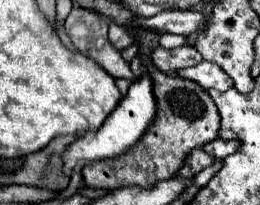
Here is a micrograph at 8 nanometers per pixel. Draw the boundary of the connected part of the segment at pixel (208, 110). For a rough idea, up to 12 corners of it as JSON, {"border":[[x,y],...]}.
{"border":[[134,31],[158,103],[128,157],[82,169],[94,189],[150,189],[214,141],[206,89],[152,69],[158,35]]}

